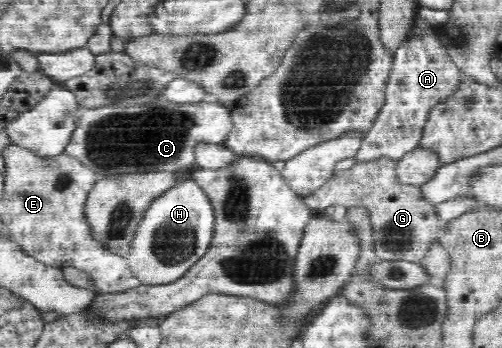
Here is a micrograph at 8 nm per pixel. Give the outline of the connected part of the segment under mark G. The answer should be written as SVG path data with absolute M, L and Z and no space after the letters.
M379 159L373 163L354 165L328 179L317 191L301 196L303 201L316 212L322 212L331 203L366 205L370 209L375 227L375 249L377 259L417 262L425 257L434 244L445 222L440 222L433 206L419 196L419 186L399 184L395 180L396 163L391 159Z

